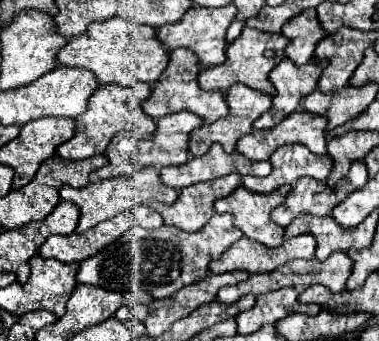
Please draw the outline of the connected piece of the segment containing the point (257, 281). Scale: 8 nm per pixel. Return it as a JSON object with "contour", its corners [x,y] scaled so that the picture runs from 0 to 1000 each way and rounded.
{"contour":[[[879,742],[868,760],[858,765],[836,765],[831,754],[805,765],[805,760],[778,760],[778,765],[763,765],[752,771],[747,783],[715,795],[715,801],[694,801],[694,806],[662,806],[652,824],[641,830],[625,830],[625,836],[609,836],[609,842],[588,842],[578,859],[573,859],[573,883],[583,889],[620,889],[631,883],[641,865],[662,859],[673,871],[683,865],[699,865],[699,859],[715,859],[715,853],[731,853],[731,848],[747,848],[747,842],[778,842],[789,859],[815,842],[815,836],[858,836],[863,848],[873,848],[879,859],[900,859],[910,848],[910,824],[926,801],[926,760],[910,748],[910,742]]]}

